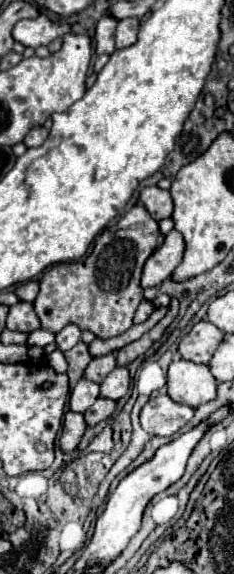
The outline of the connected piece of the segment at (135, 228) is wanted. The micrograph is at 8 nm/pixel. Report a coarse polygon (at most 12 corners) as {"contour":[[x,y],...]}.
{"contour":[[136,203],[84,261],[44,273],[42,327],[102,339],[132,327],[164,243]]}

